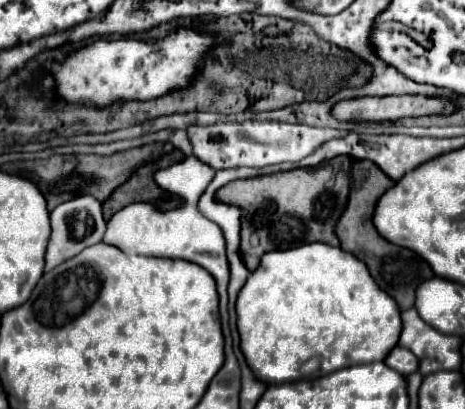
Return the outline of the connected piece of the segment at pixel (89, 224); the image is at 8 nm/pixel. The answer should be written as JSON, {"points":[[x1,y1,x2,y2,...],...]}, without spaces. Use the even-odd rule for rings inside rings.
{"points":[[81,196,73,198,69,202,63,202,51,212,51,242,47,246,45,254,45,270,53,270,53,266,59,266,65,258,71,258,73,254,79,254,85,246,93,246,103,240,105,234,105,220,101,214,101,202,97,198]]}

